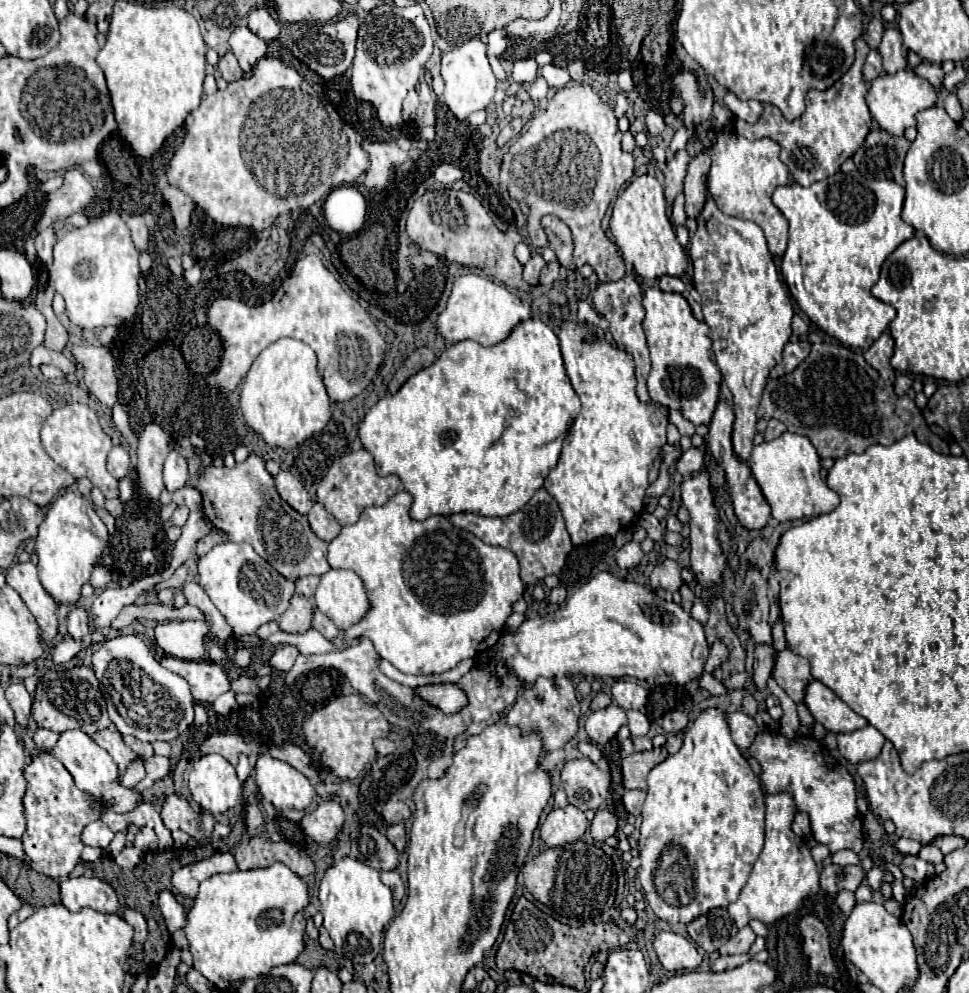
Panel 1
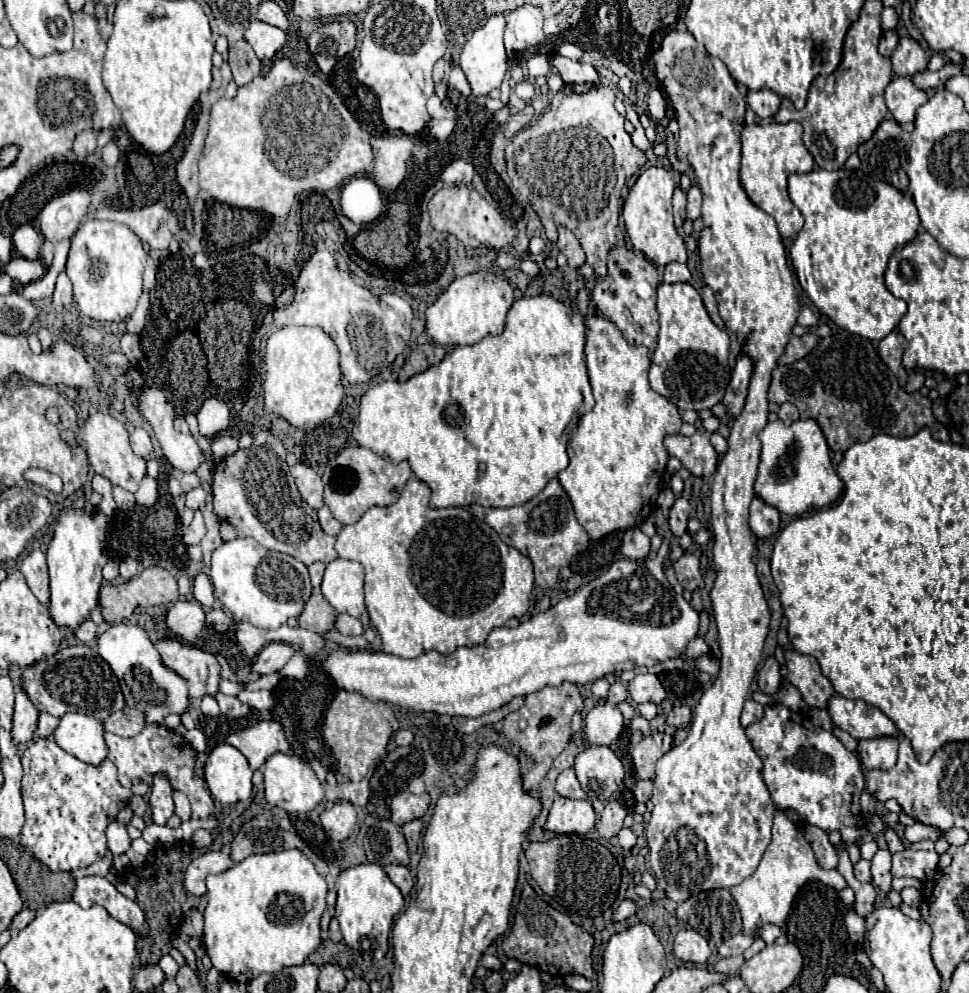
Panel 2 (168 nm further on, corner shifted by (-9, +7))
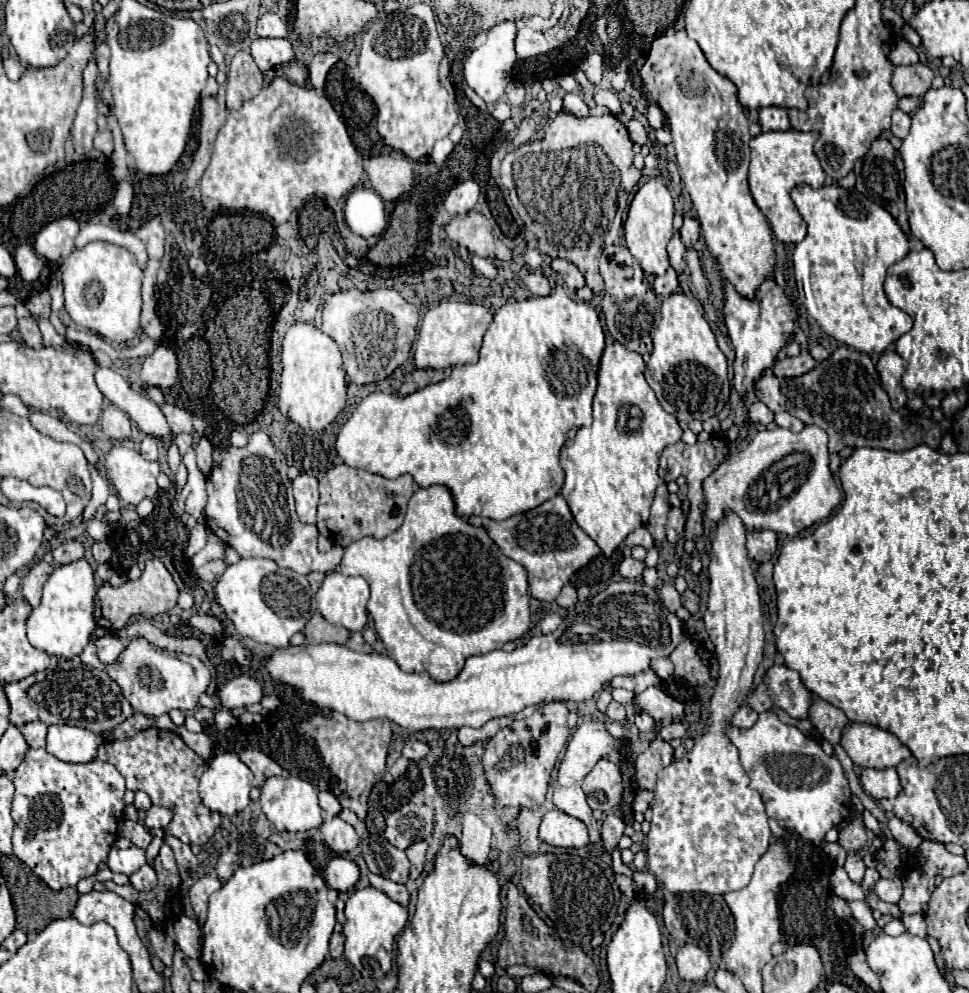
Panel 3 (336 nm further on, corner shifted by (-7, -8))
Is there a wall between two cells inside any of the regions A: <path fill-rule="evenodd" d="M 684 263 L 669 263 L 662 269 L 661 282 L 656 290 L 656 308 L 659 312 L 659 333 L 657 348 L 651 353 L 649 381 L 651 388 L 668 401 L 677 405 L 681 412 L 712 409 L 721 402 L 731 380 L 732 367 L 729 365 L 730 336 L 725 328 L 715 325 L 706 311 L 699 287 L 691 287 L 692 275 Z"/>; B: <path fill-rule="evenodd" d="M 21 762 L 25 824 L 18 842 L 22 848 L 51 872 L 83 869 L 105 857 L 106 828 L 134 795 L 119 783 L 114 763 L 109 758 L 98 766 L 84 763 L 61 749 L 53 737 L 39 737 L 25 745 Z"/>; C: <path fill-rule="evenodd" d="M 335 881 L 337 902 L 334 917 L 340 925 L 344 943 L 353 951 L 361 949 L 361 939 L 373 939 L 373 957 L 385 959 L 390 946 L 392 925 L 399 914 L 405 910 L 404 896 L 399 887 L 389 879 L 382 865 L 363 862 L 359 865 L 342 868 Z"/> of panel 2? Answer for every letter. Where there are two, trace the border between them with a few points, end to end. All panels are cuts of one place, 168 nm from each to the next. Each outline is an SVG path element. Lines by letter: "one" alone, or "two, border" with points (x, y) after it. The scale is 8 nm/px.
A: two, border (661, 281), (663, 280), (667, 283), (690, 282)
B: one
C: one

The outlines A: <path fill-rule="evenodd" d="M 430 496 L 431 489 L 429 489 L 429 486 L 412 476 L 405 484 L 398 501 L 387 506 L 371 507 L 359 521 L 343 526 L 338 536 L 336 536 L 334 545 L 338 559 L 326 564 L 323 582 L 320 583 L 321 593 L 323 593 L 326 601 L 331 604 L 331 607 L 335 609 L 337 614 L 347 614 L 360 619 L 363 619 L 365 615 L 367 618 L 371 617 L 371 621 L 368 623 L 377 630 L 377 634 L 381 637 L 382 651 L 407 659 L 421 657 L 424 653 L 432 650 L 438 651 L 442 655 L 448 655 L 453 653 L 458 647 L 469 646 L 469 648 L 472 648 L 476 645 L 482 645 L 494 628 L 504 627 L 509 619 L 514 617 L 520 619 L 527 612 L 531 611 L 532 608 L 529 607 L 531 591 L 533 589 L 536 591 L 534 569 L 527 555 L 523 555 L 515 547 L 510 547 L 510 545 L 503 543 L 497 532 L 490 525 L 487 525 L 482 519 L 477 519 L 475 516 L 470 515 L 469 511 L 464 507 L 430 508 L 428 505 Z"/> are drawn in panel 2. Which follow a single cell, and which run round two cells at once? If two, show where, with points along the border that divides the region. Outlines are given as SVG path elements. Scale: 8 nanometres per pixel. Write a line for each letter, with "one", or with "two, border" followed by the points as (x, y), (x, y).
A: two, border (338, 558), (356, 560), (363, 568), (363, 600), (366, 614)

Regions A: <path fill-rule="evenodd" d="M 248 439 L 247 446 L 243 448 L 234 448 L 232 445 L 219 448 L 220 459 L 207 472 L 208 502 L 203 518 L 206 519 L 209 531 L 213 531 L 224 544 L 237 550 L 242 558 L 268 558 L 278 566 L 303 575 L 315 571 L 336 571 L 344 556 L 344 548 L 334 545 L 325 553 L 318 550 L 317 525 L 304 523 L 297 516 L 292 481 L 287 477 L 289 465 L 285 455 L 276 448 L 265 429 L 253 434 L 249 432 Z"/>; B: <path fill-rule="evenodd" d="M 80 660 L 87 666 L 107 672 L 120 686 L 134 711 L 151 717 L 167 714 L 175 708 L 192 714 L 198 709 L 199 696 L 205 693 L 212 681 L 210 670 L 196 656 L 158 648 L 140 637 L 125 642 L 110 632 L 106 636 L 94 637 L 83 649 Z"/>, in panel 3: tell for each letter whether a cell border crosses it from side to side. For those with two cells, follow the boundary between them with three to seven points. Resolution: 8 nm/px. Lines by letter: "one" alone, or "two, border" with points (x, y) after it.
A: one
B: two, border (93, 640), (97, 656), (106, 664), (116, 662), (125, 642)

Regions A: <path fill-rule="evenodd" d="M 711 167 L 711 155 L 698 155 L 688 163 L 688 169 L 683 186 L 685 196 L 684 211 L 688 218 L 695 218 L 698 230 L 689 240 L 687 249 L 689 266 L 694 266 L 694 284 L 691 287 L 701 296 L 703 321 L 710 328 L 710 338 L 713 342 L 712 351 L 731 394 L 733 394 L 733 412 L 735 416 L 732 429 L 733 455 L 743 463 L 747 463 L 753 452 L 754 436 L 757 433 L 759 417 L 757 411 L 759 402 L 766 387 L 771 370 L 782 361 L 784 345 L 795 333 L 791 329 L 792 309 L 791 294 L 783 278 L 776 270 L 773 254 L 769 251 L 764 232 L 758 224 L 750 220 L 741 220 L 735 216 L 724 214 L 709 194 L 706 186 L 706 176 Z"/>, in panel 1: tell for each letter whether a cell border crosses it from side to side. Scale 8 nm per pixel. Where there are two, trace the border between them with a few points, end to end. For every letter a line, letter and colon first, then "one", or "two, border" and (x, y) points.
A: two, border (706, 189), (703, 205), (696, 218)

